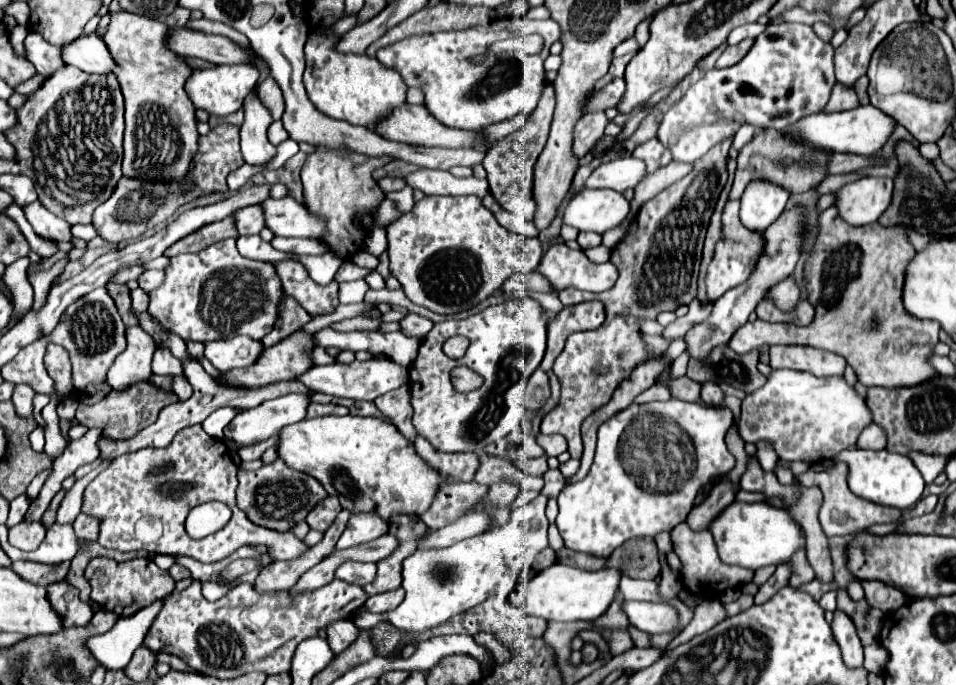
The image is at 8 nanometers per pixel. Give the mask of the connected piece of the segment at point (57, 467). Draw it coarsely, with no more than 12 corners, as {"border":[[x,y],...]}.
{"border":[[99,428],[71,440],[53,462],[25,520],[41,520],[61,482],[99,456]]}

